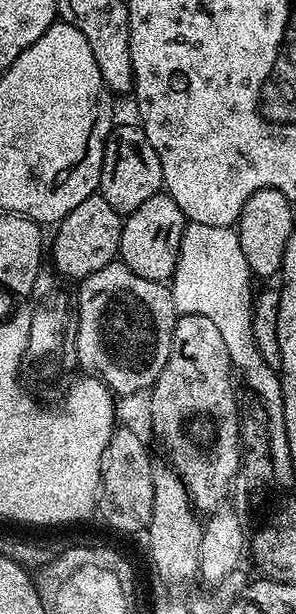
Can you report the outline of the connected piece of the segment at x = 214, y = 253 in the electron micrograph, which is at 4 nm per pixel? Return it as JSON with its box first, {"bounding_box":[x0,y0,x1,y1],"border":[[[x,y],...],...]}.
{"bounding_box":[169,222,252,327],"border":[[[188,222],[169,290],[175,309],[183,317],[202,317],[223,327],[223,311],[247,311],[251,307],[252,274],[241,249],[238,230]]]}

